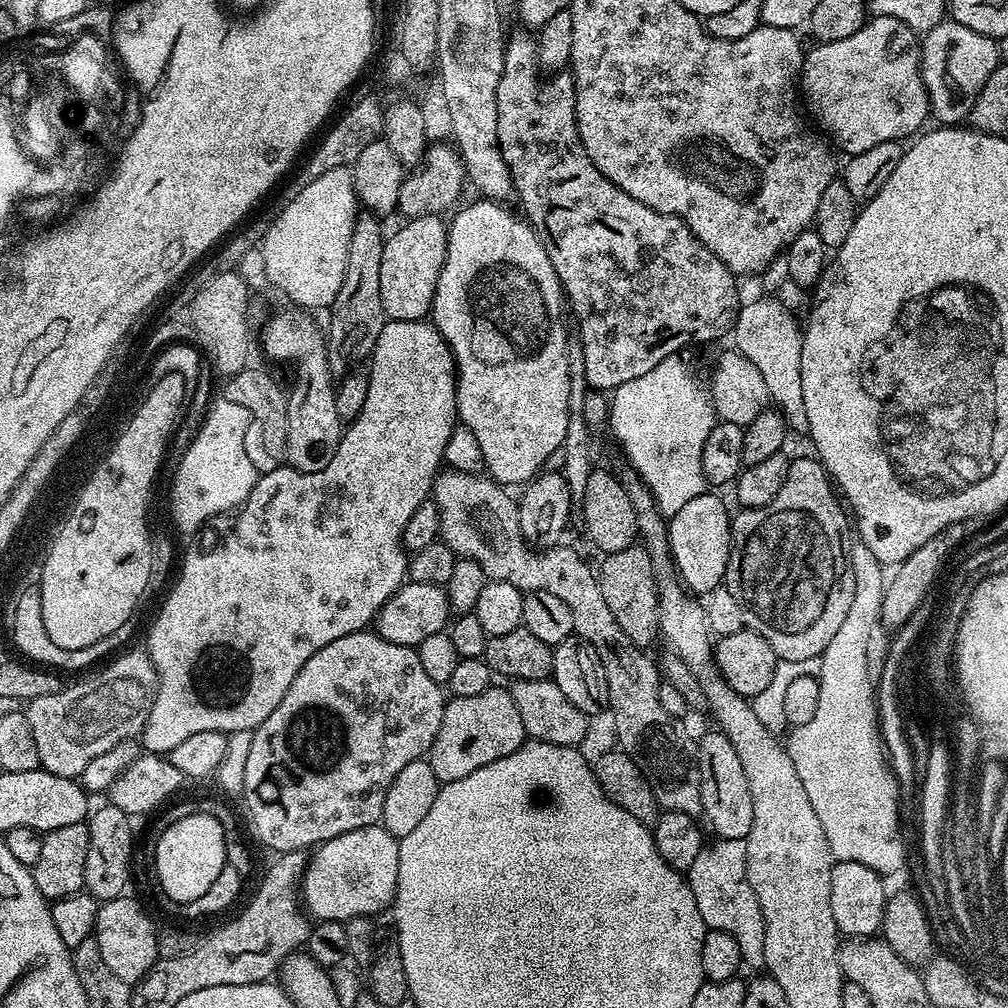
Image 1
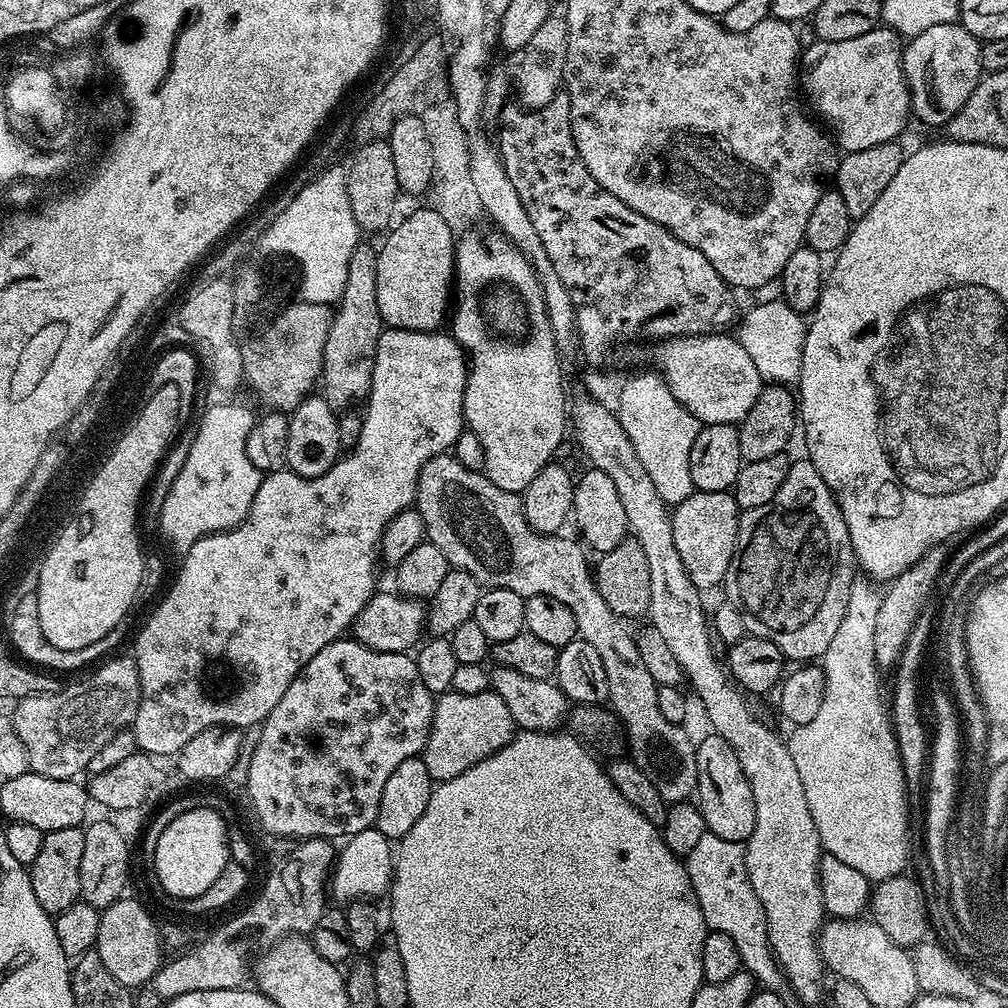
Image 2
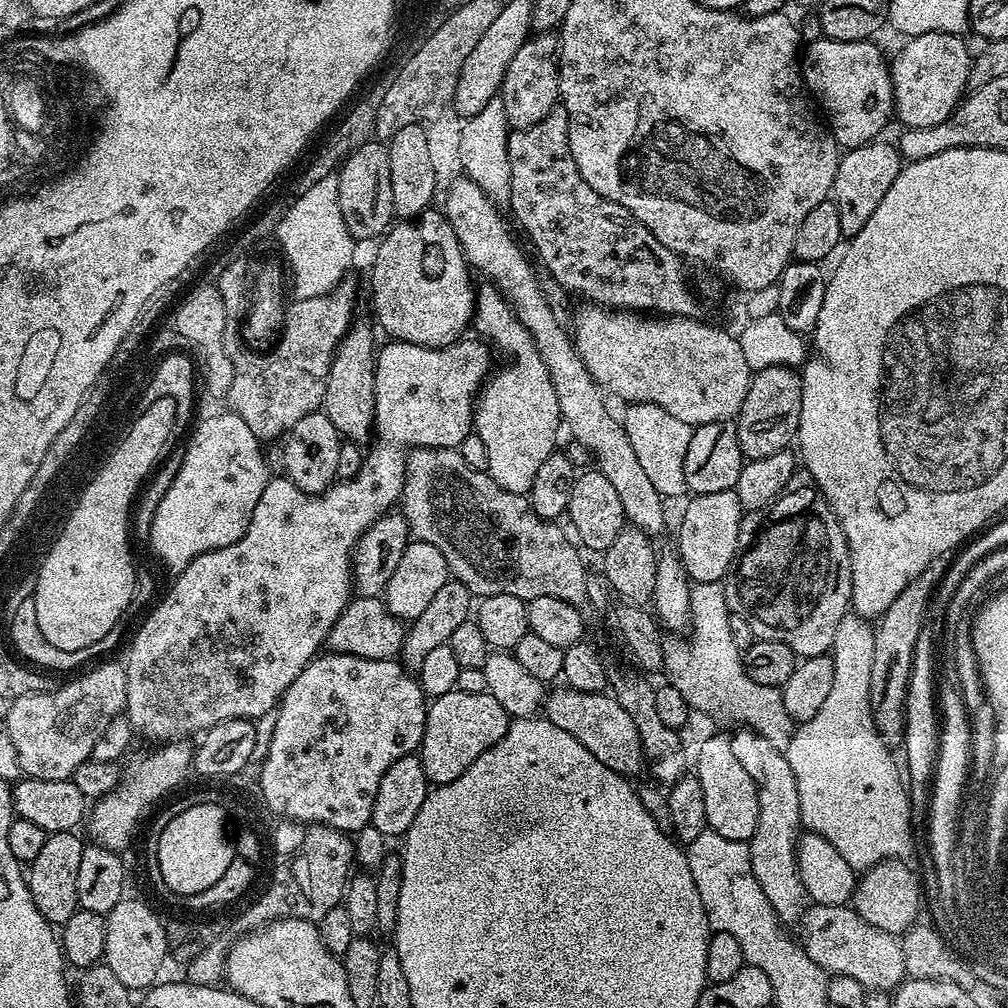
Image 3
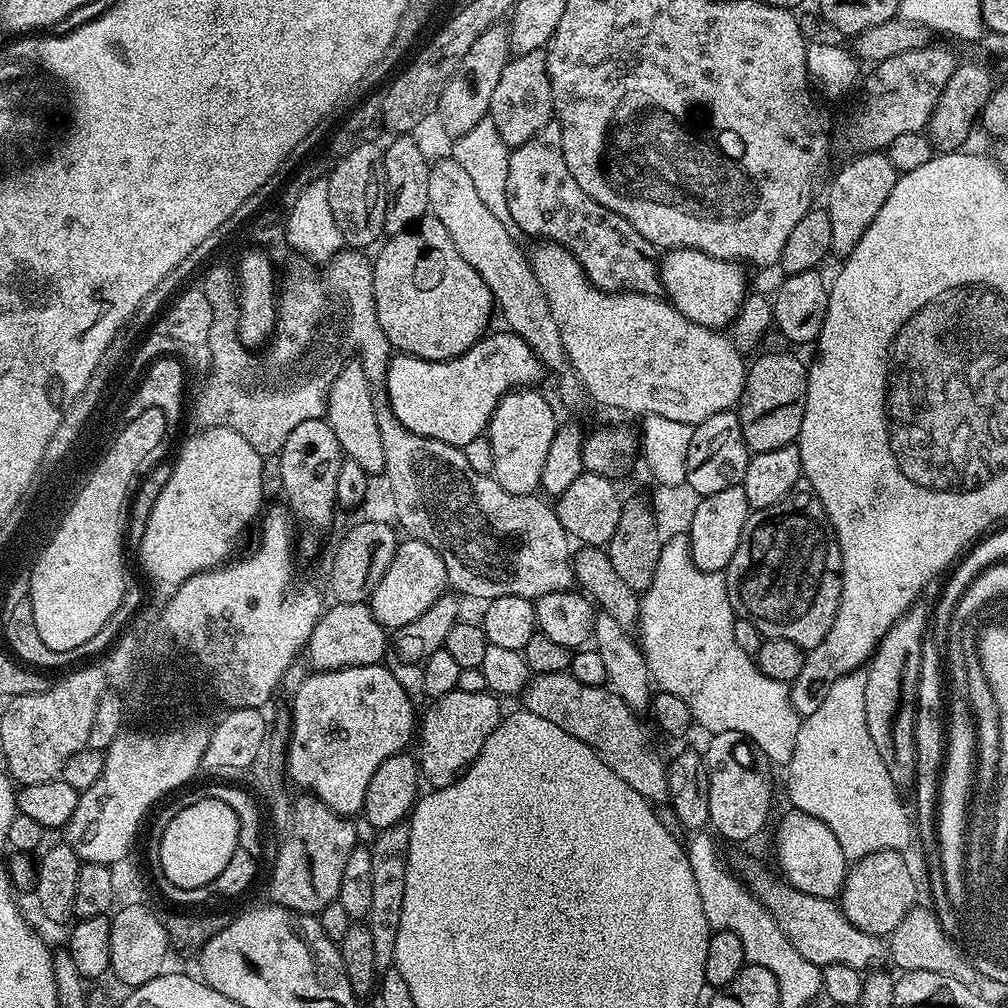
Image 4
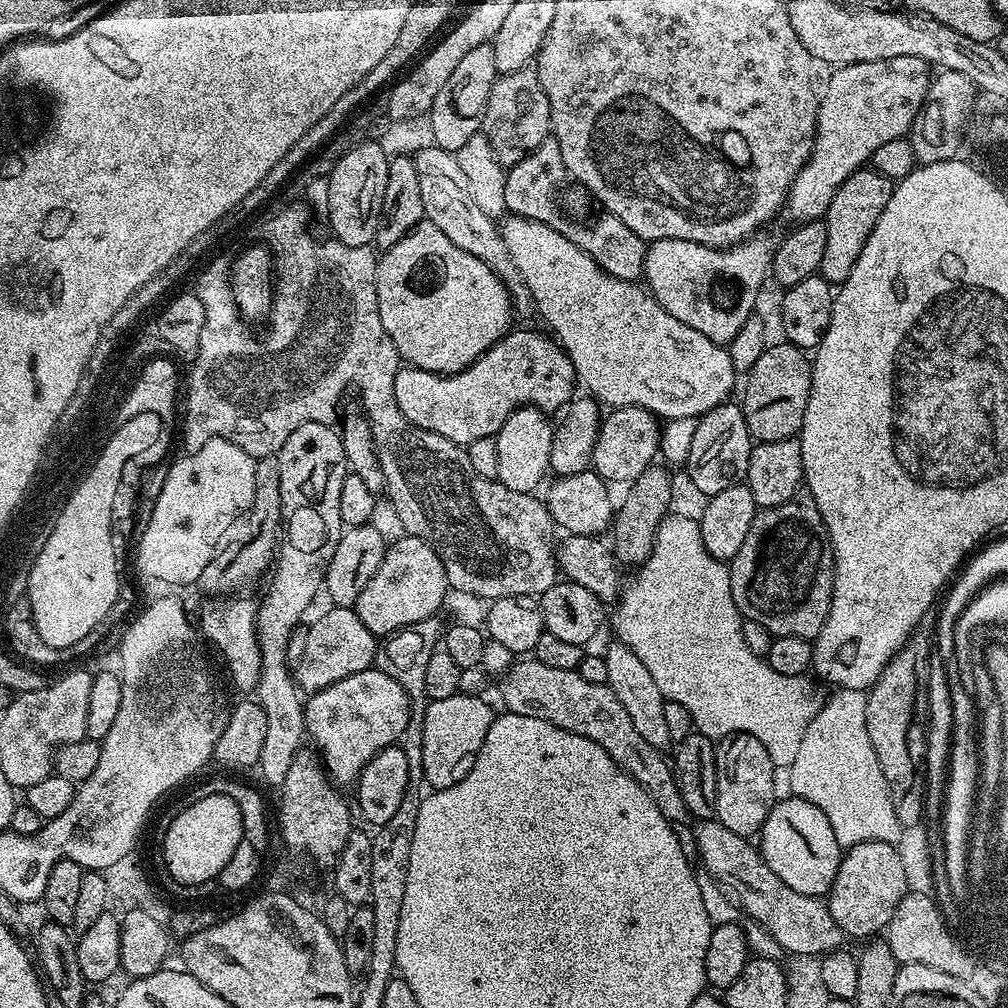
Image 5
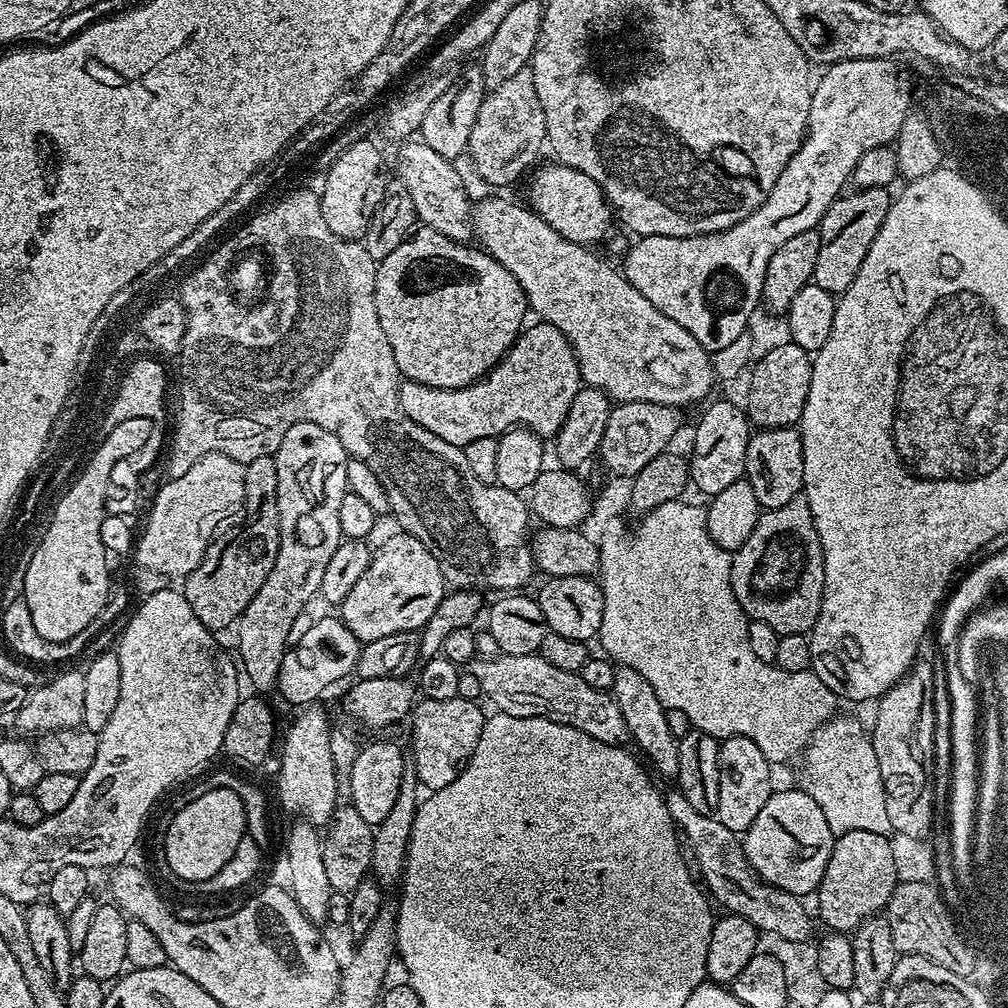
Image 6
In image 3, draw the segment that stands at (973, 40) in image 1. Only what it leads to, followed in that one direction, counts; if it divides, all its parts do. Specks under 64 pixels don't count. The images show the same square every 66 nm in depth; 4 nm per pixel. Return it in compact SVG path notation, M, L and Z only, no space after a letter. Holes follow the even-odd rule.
M927 32L921 36L914 36L903 41L904 49L897 54L896 57L891 57L890 60L890 71L892 73L892 102L894 105L894 116L898 121L901 120L904 123L905 129L917 128L918 126L938 126L942 122L946 122L946 118L950 118L950 114L960 104L961 100L964 99L966 93L969 91L970 85L968 79L972 73L972 61L974 59L973 49L968 49L968 44L964 41L963 35L954 32Z

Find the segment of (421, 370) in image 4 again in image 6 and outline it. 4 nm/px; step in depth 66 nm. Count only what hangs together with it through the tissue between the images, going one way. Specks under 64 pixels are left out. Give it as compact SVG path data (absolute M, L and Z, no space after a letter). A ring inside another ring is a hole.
M529 323L521 331L520 337L513 342L512 349L493 366L488 375L475 380L470 386L442 390L411 382L401 383L402 410L406 410L406 414L410 414L410 418L418 426L426 426L426 430L438 434L442 442L450 442L459 448L465 448L477 438L491 436L499 438L517 426L528 428L541 438L555 437L562 424L566 422L566 416L570 414L570 404L574 402L574 394L578 394L582 386L580 367L574 350L562 334L562 330L558 330L553 324L535 323Z

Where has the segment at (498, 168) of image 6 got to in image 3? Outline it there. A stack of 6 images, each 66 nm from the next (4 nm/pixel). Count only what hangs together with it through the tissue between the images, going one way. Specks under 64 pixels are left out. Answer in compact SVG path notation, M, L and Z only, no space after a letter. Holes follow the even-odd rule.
M540 30L529 35L527 42L514 54L510 61L510 66L506 66L504 81L500 87L498 95L505 103L506 118L513 129L529 128L534 126L534 122L542 122L550 110L558 106L560 98L560 37L555 31Z

